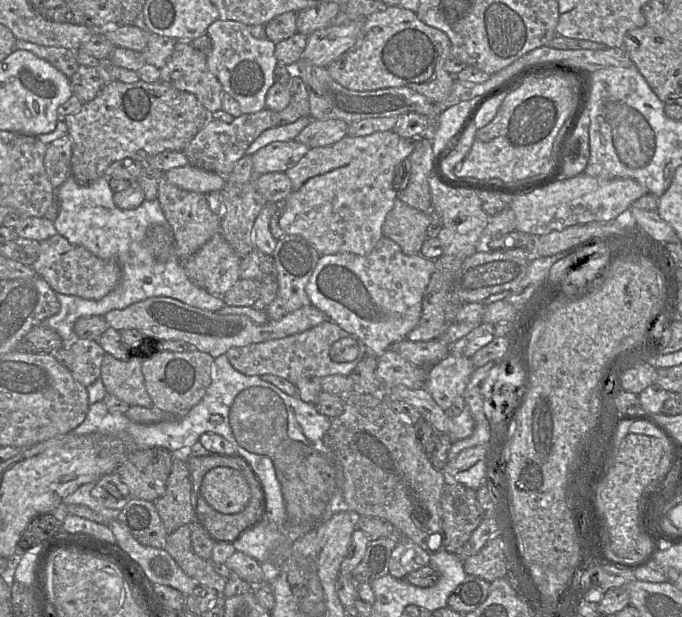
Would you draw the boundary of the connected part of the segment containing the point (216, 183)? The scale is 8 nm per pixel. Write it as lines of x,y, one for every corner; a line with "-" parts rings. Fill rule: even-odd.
192,165
170,169
164,173
164,176
170,183
183,190
204,195
213,191
220,192
226,185
223,175

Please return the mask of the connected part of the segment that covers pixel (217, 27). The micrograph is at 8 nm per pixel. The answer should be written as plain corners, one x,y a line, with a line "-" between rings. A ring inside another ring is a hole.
217,19
207,29
212,39
213,50
207,57
209,70
217,77
224,92
232,96
240,105
243,114
256,113
265,108
266,94
275,83
274,70
278,63
275,57
275,44
268,38
257,39
250,33
248,25
231,20

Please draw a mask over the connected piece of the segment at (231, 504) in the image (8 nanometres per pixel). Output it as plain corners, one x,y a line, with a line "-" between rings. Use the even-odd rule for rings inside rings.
218,466
203,477
200,493
205,501
222,514
238,514
249,503
250,486
237,470

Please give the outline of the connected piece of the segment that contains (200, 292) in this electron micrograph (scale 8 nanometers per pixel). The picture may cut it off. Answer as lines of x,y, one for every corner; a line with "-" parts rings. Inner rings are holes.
70,175
55,192
59,211
53,225
57,234
65,237
71,244
86,248
98,258
116,261
121,268
117,286
99,300
57,293
60,310
41,325
56,331
63,339
64,347
69,347
79,339
74,332
77,319
104,316
111,310
124,309
147,298
170,297
209,311
217,311
225,306
222,297
209,294
188,279
181,261
175,255
165,262
159,262
150,254
147,229
153,225
168,225
159,201
145,199
136,208
120,209
113,202
114,192
108,179
103,176
90,185
82,186

